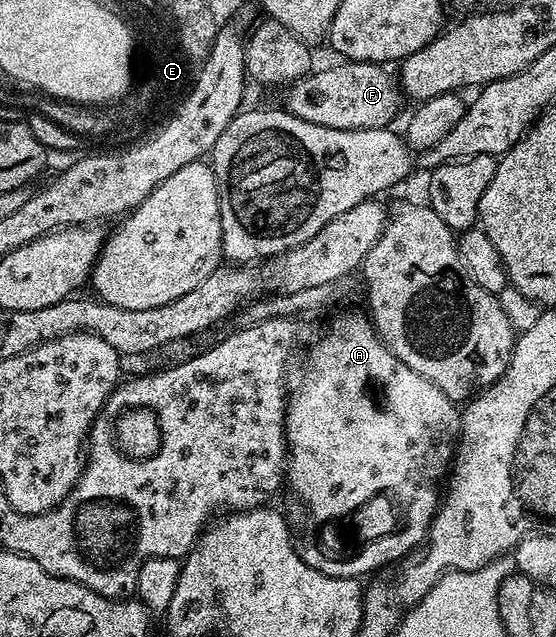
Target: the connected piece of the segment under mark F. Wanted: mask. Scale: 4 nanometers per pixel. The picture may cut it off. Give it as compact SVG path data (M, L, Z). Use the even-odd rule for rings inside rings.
M340 60L337 63L329 70L317 69L316 79L305 76L287 87L288 113L319 126L339 130L378 128L383 131L391 127L402 99L399 77L379 62Z

